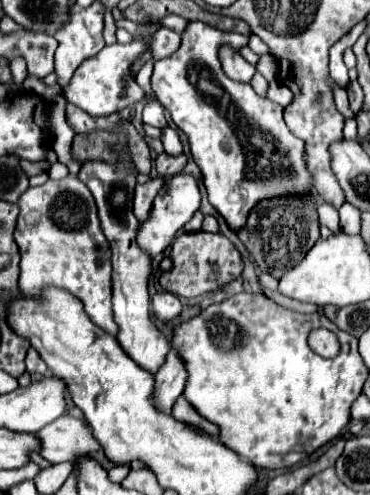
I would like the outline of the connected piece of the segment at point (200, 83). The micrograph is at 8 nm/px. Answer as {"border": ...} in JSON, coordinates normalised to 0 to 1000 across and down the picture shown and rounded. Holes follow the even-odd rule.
{"border":[[[516,42],[489,71],[484,99],[468,111],[419,123],[408,176],[430,208],[457,224],[468,248],[505,273],[522,325],[543,341],[559,378],[565,410],[608,438],[619,459],[641,467],[657,459],[689,406],[770,390],[846,386],[846,374],[841,354],[814,325],[819,285],[797,277],[765,244],[770,216],[695,196],[684,176],[668,168],[619,164],[592,127],[592,99],[603,91],[651,103],[673,91],[673,75],[597,63],[543,42]],[[684,257],[732,273],[732,287],[743,285],[743,313],[754,313],[754,337],[765,349],[711,362],[668,358],[668,305],[646,289],[646,261],[678,261],[684,269]]]}

